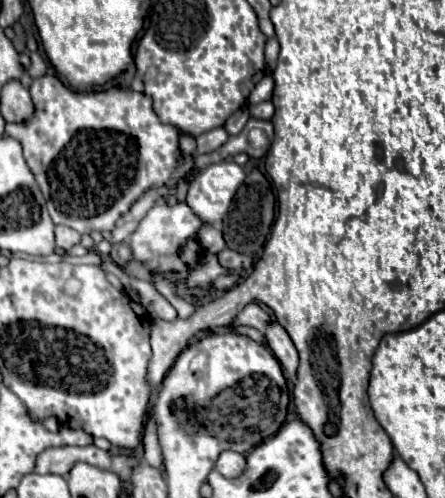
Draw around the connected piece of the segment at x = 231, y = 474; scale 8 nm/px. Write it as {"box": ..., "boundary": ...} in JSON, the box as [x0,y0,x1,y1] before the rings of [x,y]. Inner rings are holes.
{"box":[216,450,246,478],"boundary":[[[230,450],[222,452],[220,458],[218,458],[218,462],[216,462],[216,470],[224,478],[236,478],[236,476],[240,476],[242,470],[244,470],[244,466],[246,466],[246,458],[242,454],[230,452]]]}

